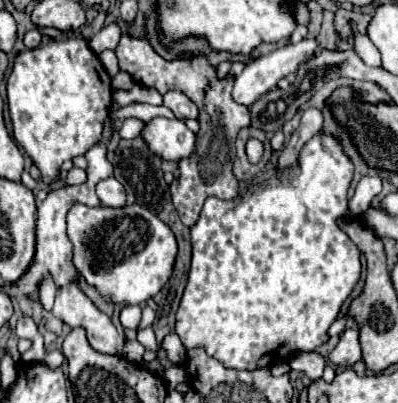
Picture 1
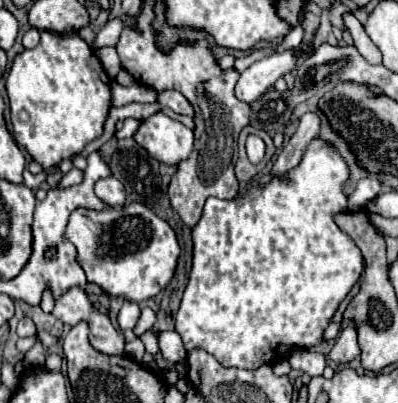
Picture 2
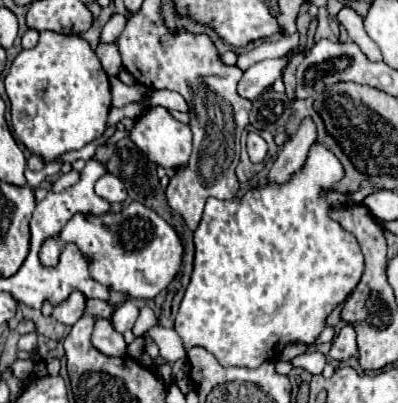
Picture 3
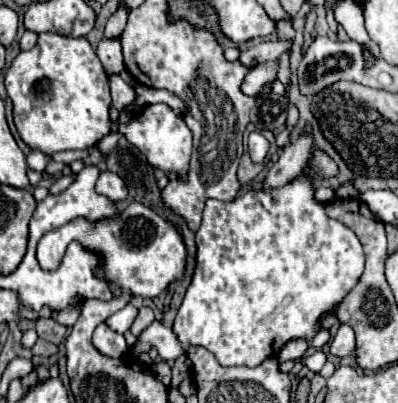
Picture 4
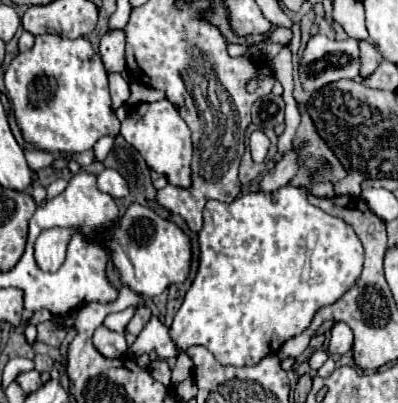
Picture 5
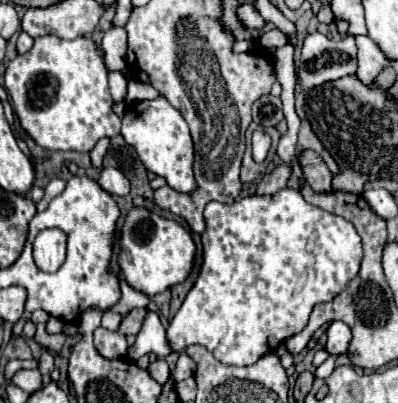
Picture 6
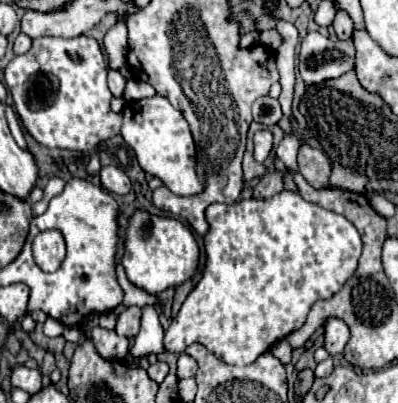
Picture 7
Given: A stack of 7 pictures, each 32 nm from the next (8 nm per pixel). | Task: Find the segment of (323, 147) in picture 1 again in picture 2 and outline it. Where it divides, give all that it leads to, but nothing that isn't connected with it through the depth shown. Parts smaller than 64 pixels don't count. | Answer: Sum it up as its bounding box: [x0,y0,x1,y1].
[176,138,362,368]

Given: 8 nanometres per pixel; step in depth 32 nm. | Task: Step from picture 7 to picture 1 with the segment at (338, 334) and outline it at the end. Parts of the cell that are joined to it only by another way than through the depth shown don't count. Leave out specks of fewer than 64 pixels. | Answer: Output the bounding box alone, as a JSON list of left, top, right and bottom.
[330,328,360,366]

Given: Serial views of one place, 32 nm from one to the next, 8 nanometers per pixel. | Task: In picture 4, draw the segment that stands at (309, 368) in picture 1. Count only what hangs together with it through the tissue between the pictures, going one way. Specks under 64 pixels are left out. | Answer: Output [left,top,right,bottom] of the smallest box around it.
[304,350,326,372]

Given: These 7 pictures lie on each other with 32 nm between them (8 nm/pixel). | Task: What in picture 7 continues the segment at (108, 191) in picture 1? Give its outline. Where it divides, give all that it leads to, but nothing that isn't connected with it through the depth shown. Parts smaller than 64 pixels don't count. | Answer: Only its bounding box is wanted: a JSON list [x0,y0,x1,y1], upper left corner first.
[100,166,130,194]

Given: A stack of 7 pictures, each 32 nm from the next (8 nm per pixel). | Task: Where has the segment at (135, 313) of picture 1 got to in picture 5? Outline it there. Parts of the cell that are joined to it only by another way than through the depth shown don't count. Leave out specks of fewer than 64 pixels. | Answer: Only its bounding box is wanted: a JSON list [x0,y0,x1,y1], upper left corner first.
[104,308,134,332]

